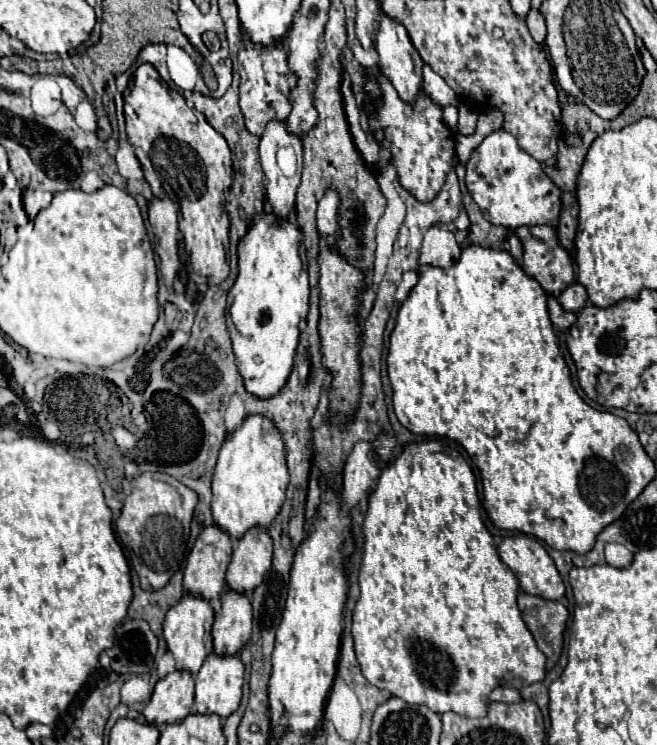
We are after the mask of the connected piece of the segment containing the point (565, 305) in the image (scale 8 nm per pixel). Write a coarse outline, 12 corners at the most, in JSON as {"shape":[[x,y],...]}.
{"shape":[[580,283],[560,293],[560,305],[568,313],[580,313],[588,295]]}

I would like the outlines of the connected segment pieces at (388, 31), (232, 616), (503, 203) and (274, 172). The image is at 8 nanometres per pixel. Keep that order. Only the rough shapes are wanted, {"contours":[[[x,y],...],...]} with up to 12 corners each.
{"contours":[[[380,15],[380,67],[404,103],[422,89],[422,67],[406,29]],[[230,587],[212,625],[214,651],[232,655],[250,641],[252,603]],[[504,129],[466,163],[496,225],[556,225],[560,191]],[[268,121],[260,137],[266,199],[278,217],[294,209],[300,135]]]}

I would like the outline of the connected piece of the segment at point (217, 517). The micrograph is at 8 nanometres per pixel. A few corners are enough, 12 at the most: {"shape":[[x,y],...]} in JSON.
{"shape":[[246,415],[212,475],[214,523],[268,529],[288,477],[282,431]]}

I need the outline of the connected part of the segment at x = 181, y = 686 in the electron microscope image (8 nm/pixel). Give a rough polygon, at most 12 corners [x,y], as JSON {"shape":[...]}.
{"shape":[[168,673],[144,709],[148,723],[184,719],[194,705],[194,675]]}

